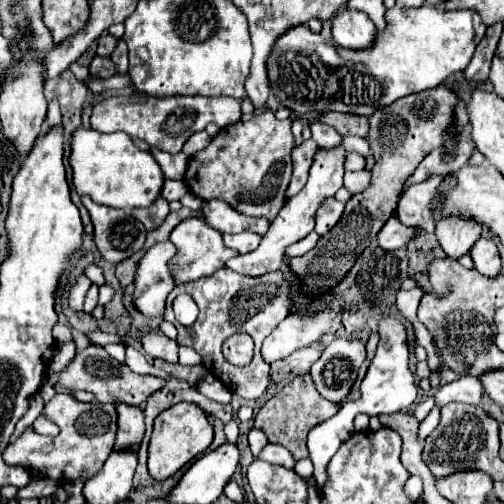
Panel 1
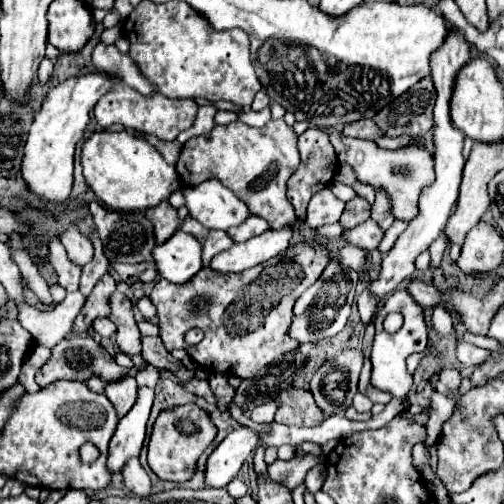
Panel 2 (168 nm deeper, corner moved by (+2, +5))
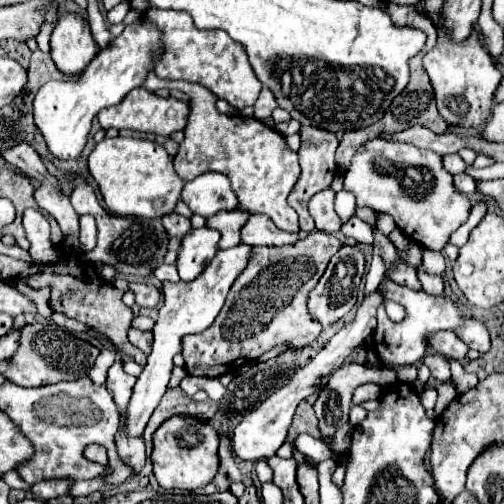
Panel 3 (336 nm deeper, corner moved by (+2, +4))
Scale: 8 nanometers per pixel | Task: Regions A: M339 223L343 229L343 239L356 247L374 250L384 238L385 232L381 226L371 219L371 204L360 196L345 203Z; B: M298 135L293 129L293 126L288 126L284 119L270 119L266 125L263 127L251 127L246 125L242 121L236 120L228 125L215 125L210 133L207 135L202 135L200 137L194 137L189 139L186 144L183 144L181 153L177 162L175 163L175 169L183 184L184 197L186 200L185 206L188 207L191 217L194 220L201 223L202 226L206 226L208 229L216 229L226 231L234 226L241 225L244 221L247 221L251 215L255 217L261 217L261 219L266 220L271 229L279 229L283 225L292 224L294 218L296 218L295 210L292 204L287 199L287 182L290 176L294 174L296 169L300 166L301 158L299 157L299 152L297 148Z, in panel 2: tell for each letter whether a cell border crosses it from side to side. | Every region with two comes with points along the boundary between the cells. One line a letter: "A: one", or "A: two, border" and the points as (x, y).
A: two, border (370, 219), (367, 218), (356, 227), (349, 228), (343, 232)
B: two, border (183, 186), (198, 184), (209, 178), (217, 178), (243, 202), (251, 214)

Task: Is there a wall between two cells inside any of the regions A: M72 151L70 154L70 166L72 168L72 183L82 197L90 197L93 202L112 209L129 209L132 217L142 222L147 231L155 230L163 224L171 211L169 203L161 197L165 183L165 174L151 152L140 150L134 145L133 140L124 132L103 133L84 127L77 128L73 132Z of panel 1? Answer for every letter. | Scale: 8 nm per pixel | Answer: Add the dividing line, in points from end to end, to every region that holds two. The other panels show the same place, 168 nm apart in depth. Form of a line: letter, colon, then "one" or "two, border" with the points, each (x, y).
A: two, border (160, 197), (146, 208), (132, 208), (130, 210)

